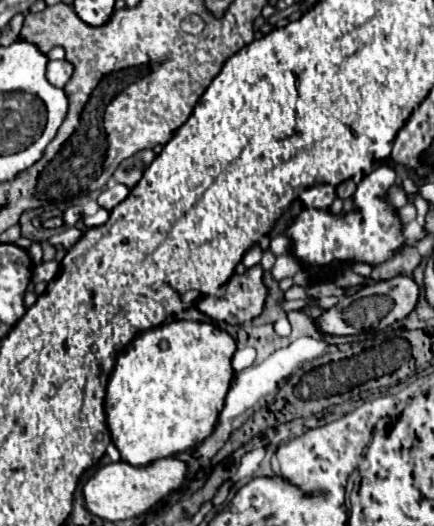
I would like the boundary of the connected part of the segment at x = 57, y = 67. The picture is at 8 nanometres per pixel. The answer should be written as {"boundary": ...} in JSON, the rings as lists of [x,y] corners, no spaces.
{"boundary":[[[66,59],[48,63],[48,81],[56,87],[64,87],[72,79],[72,73],[74,73],[74,65]]]}

